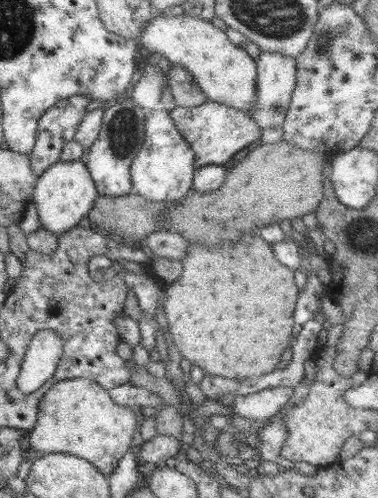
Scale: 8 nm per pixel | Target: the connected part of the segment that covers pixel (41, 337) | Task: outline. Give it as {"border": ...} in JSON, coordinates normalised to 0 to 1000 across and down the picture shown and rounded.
{"border":[[[103,663],[85,677],[42,761],[53,787],[82,791],[116,775],[167,713],[167,687],[146,663]]]}

